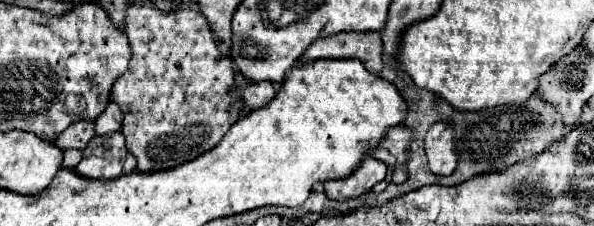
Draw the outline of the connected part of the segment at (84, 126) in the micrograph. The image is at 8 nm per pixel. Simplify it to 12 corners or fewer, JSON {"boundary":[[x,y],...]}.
{"boundary":[[95,122],[71,124],[53,144],[83,150],[95,136]]}

